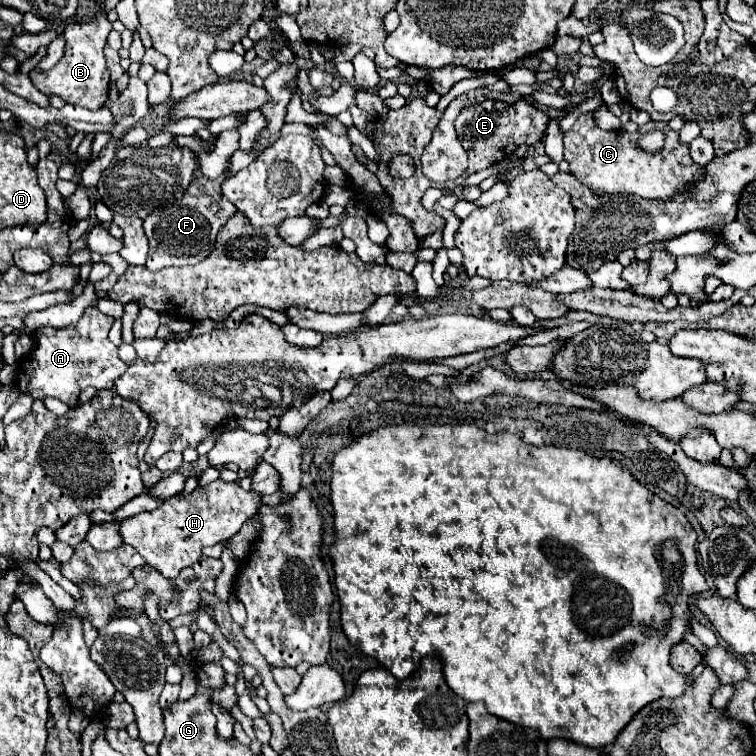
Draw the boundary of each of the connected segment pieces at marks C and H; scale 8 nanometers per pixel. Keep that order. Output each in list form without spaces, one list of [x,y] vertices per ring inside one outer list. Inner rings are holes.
[[[584,112],[578,116],[578,120],[574,122],[574,126],[566,132],[566,144],[564,144],[564,160],[570,164],[570,174],[576,176],[576,180],[580,180],[582,184],[586,184],[594,194],[636,194],[648,200],[672,200],[678,194],[690,192],[690,188],[704,180],[706,176],[706,168],[700,164],[694,164],[694,160],[688,154],[688,144],[682,144],[678,140],[678,132],[668,134],[666,132],[666,146],[662,152],[658,154],[646,154],[644,150],[640,150],[636,146],[638,142],[638,134],[628,134],[626,130],[614,130],[614,132],[606,132],[602,128],[598,128],[598,124],[594,122],[592,112]]]
[[[216,480],[204,488],[196,488],[184,498],[166,498],[154,512],[142,512],[122,520],[120,536],[144,556],[146,564],[174,580],[182,568],[188,568],[200,558],[200,550],[204,546],[230,540],[242,524],[254,516],[258,504],[260,496],[250,496],[250,492],[244,492],[238,482]]]

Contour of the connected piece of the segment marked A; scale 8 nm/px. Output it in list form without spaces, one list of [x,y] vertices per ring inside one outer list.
[[[96,306],[86,308],[80,322],[66,328],[38,328],[38,358],[28,354],[18,370],[18,388],[22,394],[30,394],[36,400],[48,396],[62,400],[66,406],[76,408],[78,396],[88,386],[92,388],[112,388],[114,380],[126,370],[126,364],[118,356],[118,348],[108,340],[108,330],[112,328],[112,318],[102,314]]]

